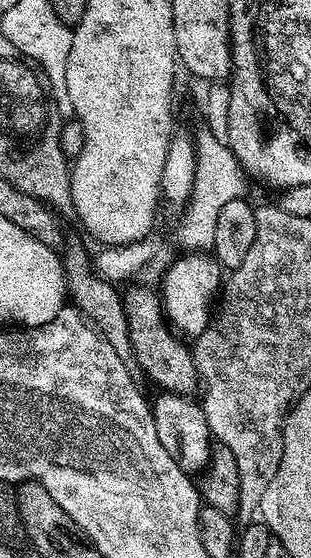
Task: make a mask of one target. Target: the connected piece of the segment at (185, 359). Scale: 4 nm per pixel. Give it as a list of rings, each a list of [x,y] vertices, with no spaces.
[[[129,286],[127,290],[123,292],[122,298],[124,301],[124,312],[126,313],[126,321],[128,322],[128,341],[130,344],[131,354],[136,354],[136,359],[140,362],[141,367],[145,373],[158,383],[160,388],[165,392],[174,395],[186,395],[191,396],[192,390],[197,390],[198,376],[196,374],[196,361],[191,350],[188,351],[175,339],[177,336],[170,330],[169,324],[162,318],[162,303],[158,298],[157,292],[150,291],[146,287],[132,287]]]

